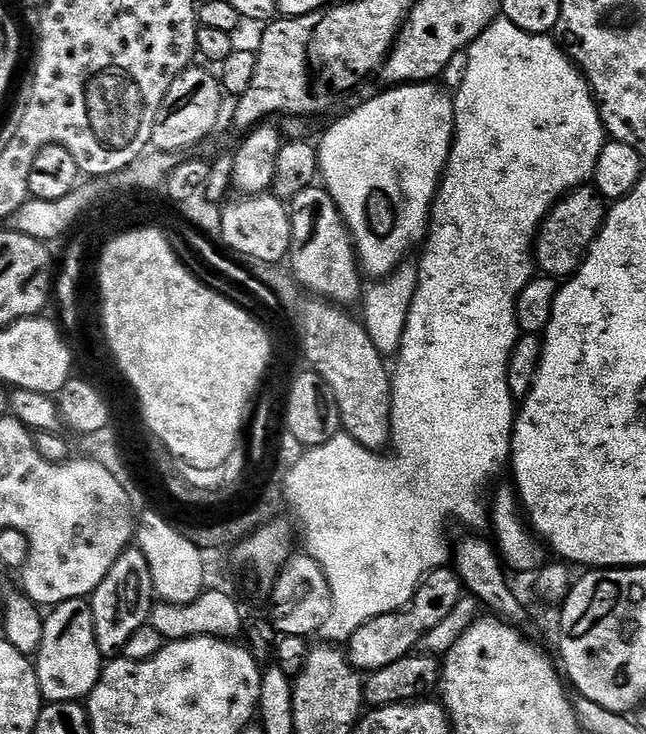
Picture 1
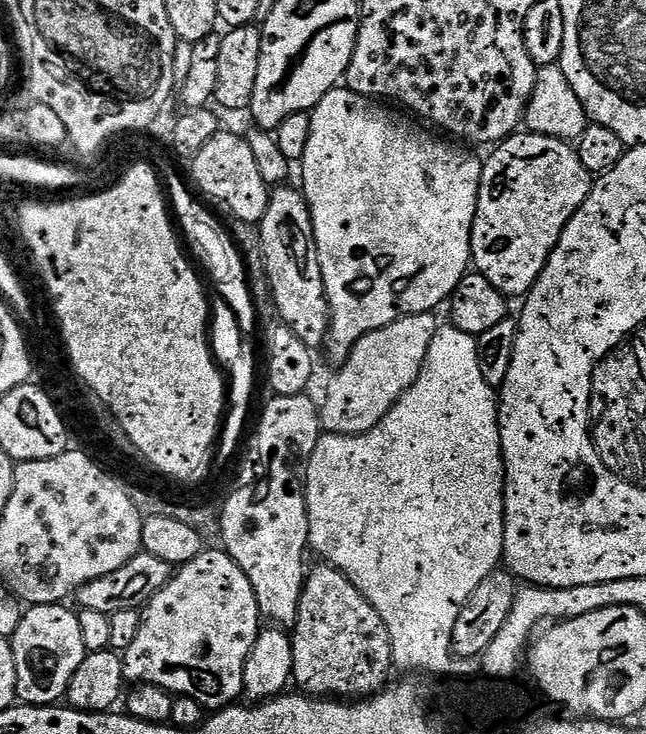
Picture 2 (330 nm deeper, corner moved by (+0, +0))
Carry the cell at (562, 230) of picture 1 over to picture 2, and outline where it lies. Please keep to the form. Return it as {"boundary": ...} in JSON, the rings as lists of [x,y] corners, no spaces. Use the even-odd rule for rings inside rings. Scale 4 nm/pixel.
{"boundary":[[[517,131],[495,145],[491,152],[492,157],[484,160],[476,217],[472,223],[472,264],[505,298],[524,298],[536,285],[570,218],[574,218],[592,192],[594,176],[582,166],[579,151],[569,141],[537,132]]]}

